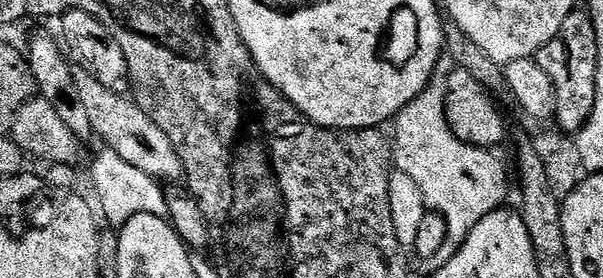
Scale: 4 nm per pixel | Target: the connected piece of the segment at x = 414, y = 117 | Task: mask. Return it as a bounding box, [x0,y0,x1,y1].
[394,55,508,256]

